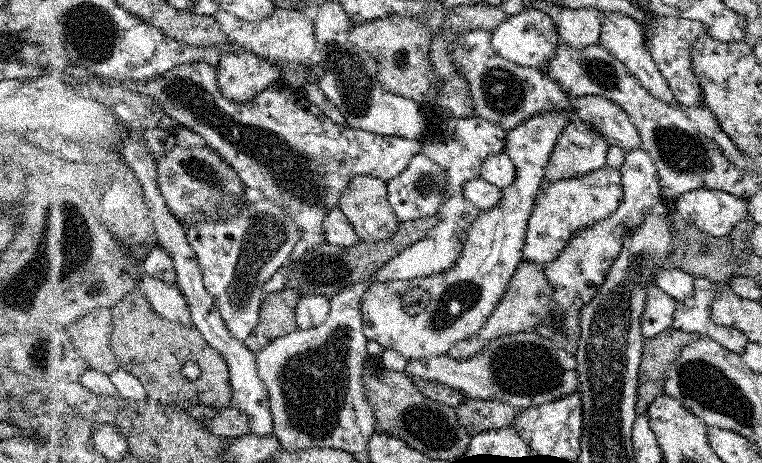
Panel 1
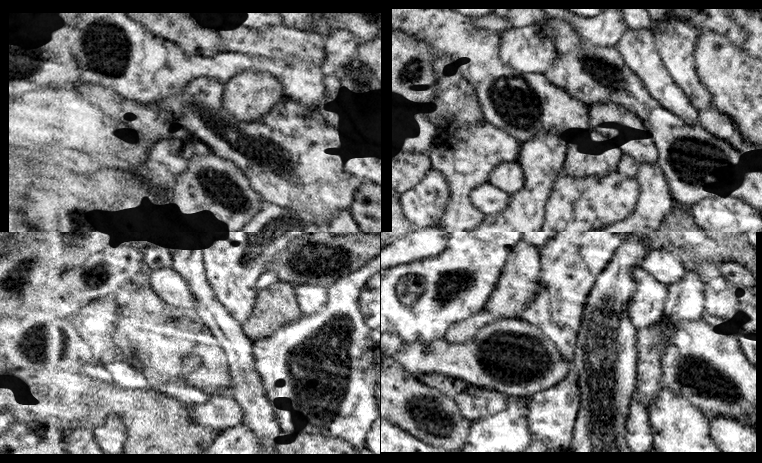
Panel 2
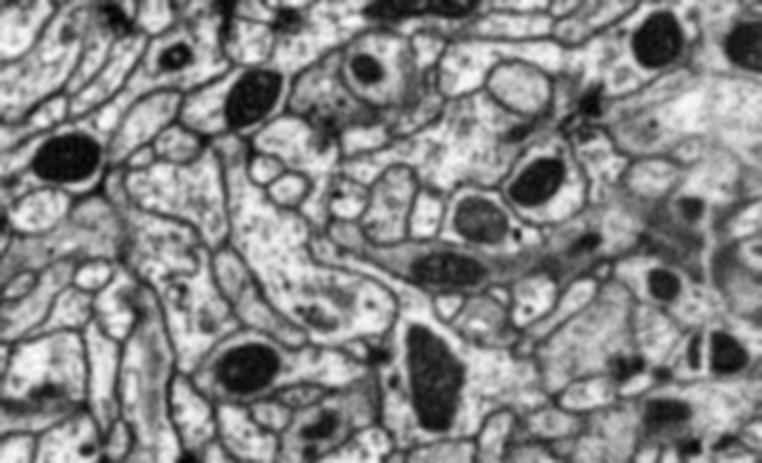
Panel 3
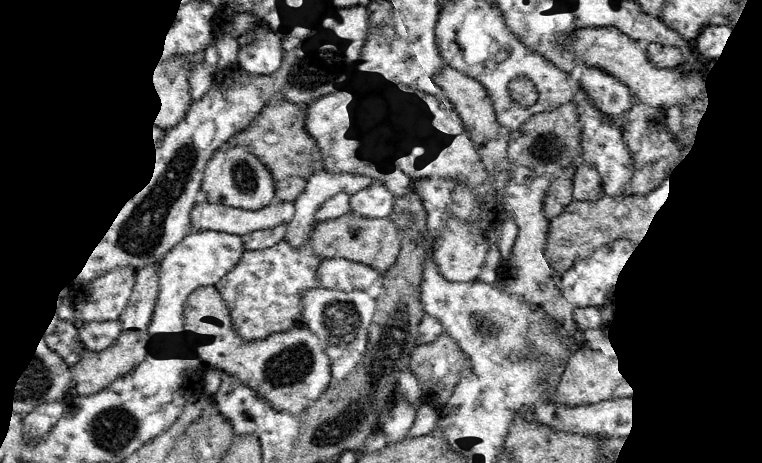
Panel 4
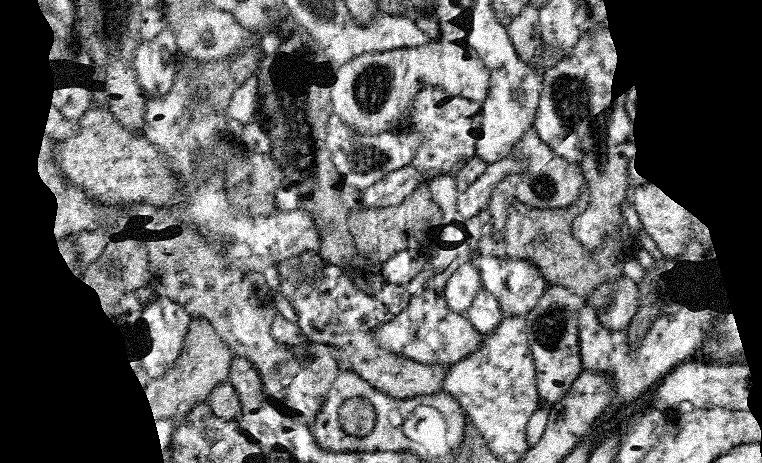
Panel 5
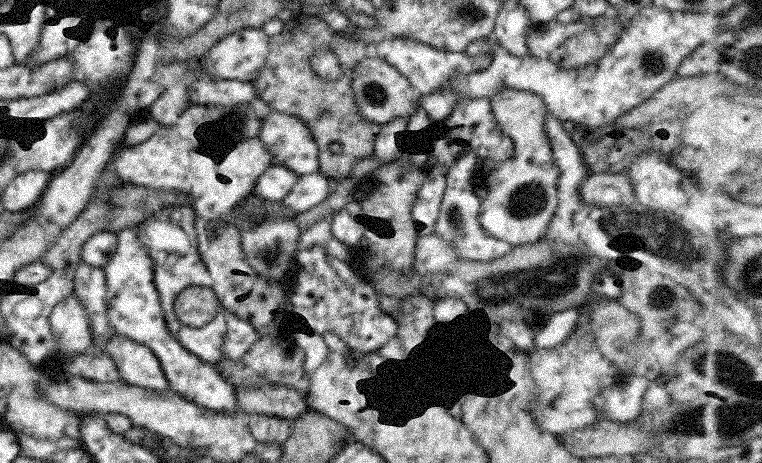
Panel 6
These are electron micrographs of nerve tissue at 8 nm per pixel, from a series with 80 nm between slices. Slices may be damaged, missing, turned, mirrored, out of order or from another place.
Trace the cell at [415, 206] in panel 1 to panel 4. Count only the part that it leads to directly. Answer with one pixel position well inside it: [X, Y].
[373, 200]

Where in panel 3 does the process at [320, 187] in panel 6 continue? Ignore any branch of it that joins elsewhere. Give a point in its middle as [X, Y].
[290, 188]

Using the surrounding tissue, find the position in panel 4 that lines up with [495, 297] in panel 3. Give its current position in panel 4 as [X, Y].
[407, 373]

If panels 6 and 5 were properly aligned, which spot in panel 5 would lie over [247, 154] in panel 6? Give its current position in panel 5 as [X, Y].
[520, 327]

